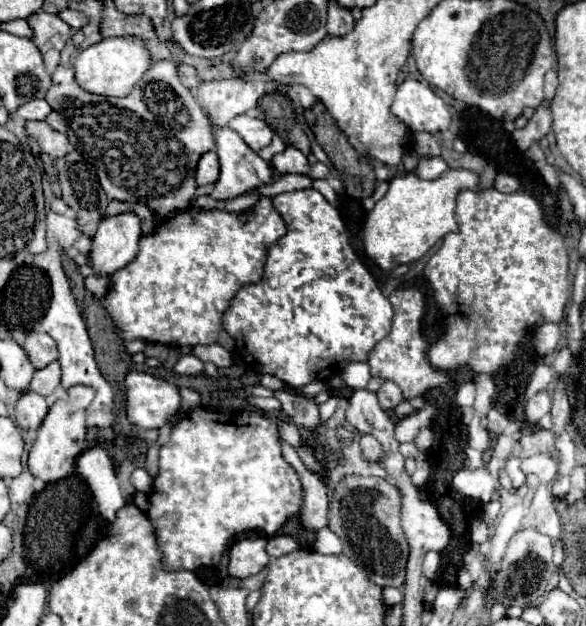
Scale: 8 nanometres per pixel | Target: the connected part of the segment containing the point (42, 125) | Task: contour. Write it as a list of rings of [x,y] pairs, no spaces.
[[[26,121],[26,133],[32,135],[40,149],[50,157],[64,157],[70,151],[70,141],[64,133],[52,129],[46,121]]]

